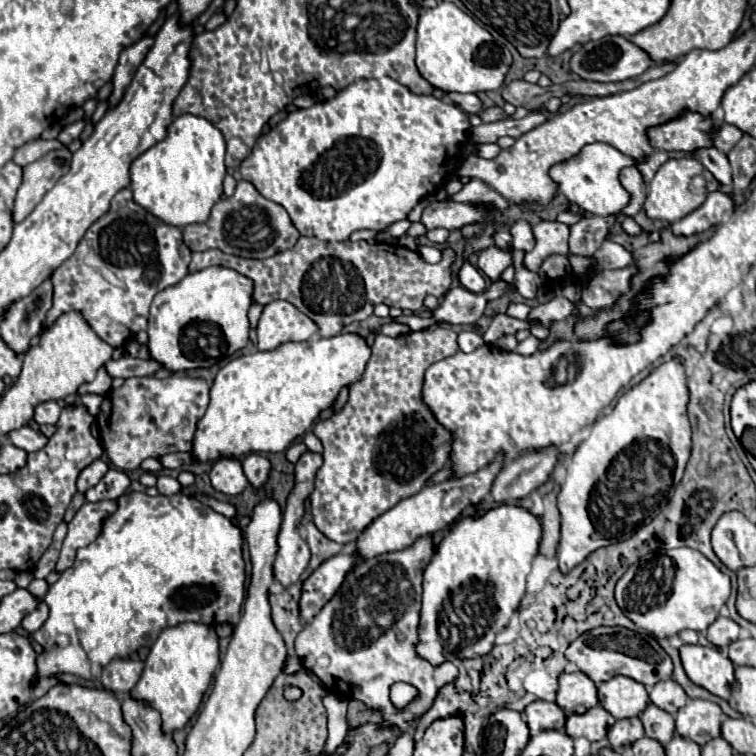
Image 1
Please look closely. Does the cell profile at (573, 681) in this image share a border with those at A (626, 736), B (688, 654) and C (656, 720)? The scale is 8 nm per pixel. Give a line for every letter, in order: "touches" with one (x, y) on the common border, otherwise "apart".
A: apart
B: apart
C: apart

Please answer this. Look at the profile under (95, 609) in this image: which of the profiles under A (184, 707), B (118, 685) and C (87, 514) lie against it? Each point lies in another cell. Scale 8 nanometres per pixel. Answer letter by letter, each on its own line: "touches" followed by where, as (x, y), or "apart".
A: touches (183, 622)
B: touches (110, 661)
C: touches (93, 540)

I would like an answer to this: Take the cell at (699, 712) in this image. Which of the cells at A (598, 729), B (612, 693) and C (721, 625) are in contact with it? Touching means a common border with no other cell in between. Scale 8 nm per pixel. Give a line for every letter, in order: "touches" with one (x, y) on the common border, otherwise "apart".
A: apart
B: apart
C: apart

